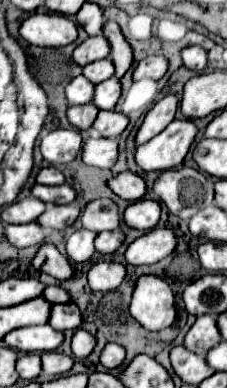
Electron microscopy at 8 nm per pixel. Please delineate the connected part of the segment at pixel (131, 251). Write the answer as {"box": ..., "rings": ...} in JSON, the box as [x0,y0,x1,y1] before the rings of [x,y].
{"box":[126,228,176,266],"rings":[[[152,228],[150,232],[136,238],[126,248],[126,262],[134,266],[156,264],[166,258],[176,246],[176,236],[170,228]]]}

